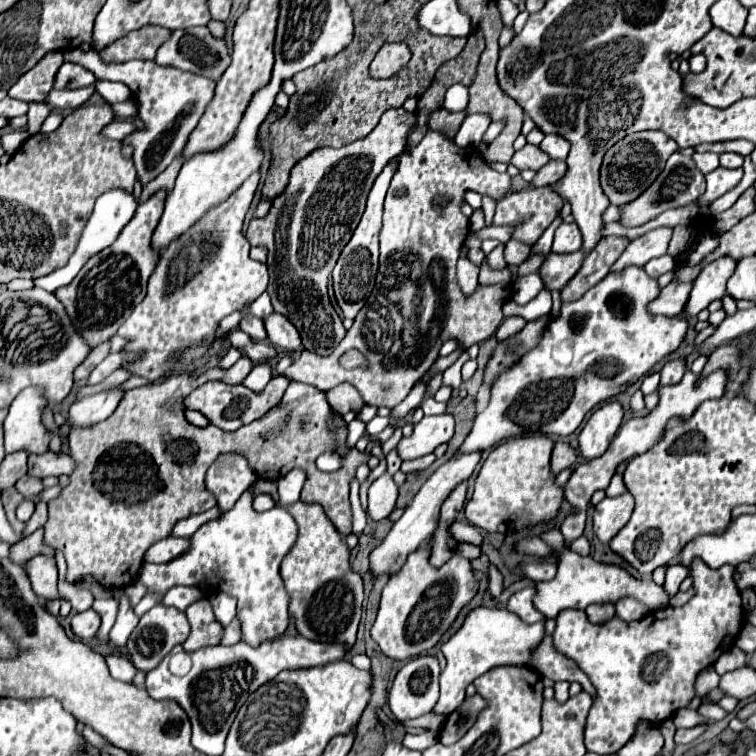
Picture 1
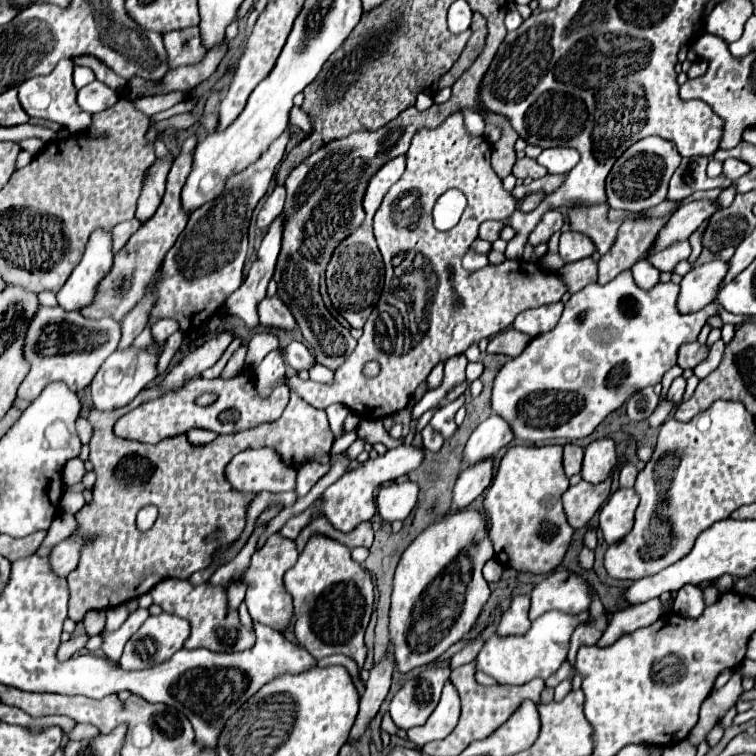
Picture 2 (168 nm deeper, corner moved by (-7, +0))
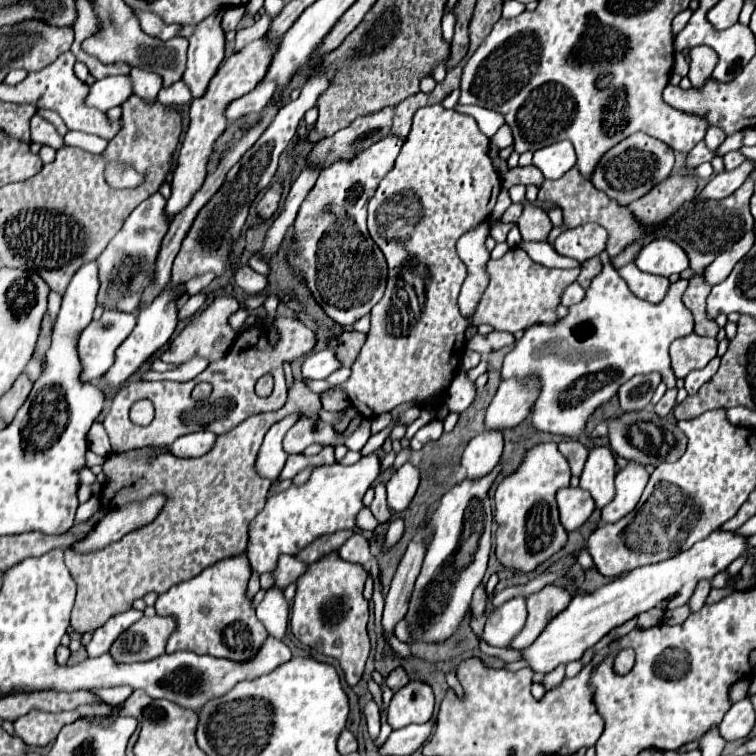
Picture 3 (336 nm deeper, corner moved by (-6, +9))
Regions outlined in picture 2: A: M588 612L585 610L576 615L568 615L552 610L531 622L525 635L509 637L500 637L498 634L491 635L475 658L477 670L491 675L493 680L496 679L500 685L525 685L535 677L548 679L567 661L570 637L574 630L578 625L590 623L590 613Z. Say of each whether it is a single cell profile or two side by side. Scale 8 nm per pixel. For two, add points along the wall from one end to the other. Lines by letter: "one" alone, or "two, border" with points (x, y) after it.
A: one

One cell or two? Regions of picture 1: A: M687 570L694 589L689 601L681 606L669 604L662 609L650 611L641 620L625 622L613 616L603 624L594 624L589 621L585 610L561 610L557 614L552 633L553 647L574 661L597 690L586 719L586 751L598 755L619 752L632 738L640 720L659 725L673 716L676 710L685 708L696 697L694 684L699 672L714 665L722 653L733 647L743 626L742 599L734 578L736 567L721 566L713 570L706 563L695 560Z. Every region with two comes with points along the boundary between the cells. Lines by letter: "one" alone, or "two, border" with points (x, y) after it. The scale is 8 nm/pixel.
A: one

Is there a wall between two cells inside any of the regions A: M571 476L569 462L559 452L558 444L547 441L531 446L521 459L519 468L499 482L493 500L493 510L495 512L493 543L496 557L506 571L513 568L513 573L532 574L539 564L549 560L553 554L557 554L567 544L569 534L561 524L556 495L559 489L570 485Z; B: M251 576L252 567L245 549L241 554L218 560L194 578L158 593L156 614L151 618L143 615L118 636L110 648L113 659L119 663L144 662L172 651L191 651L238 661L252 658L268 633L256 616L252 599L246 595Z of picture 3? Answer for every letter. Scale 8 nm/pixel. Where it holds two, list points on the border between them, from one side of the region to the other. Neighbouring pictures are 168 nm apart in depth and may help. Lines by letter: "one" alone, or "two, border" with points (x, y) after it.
A: one
B: two, border (156, 614), (170, 614), (176, 620), (176, 625), (166, 641), (165, 649), (167, 651)

